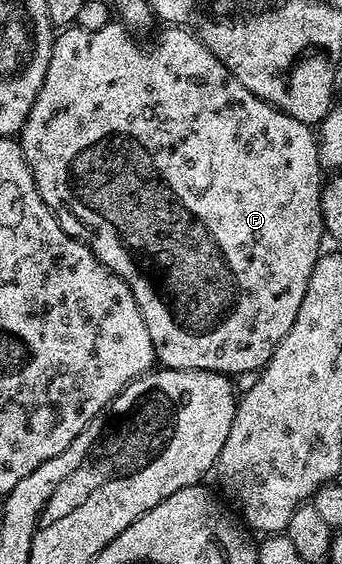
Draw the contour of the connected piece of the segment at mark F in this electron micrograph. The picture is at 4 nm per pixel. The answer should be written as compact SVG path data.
M118 23L101 27L101 31L85 31L78 27L64 28L55 38L55 46L49 59L49 71L45 73L45 83L41 83L41 91L29 111L27 121L18 134L17 140L19 146L23 149L25 159L29 163L41 199L51 208L53 215L61 223L63 230L71 237L75 237L81 243L89 246L93 251L93 255L97 255L99 262L105 267L109 267L109 271L116 273L127 284L129 291L133 291L133 299L137 299L137 307L141 307L141 319L145 319L145 327L149 327L149 339L153 339L155 356L162 368L217 371L228 375L255 373L262 370L263 366L269 363L269 359L273 355L273 351L277 351L281 339L285 339L285 335L289 335L289 327L293 327L293 319L297 319L297 311L301 308L301 299L305 299L305 287L309 287L309 275L313 275L313 267L317 263L319 256L321 256L321 250L324 248L322 245L323 241L325 242L325 230L323 227L321 198L323 198L325 170L319 163L317 133L312 126L293 119L287 113L282 113L281 110L275 108L274 105L255 97L253 91L249 91L245 87L245 83L241 83L232 75L229 67L225 67L225 63L221 63L221 59L217 59L217 55L213 55L213 51L209 51L209 47L205 47L199 42L199 38L194 32L186 33L186 28L183 27L167 27L164 30L164 33L159 37L159 41L153 42L148 49L142 49L135 42L138 40L131 32L124 25Z

